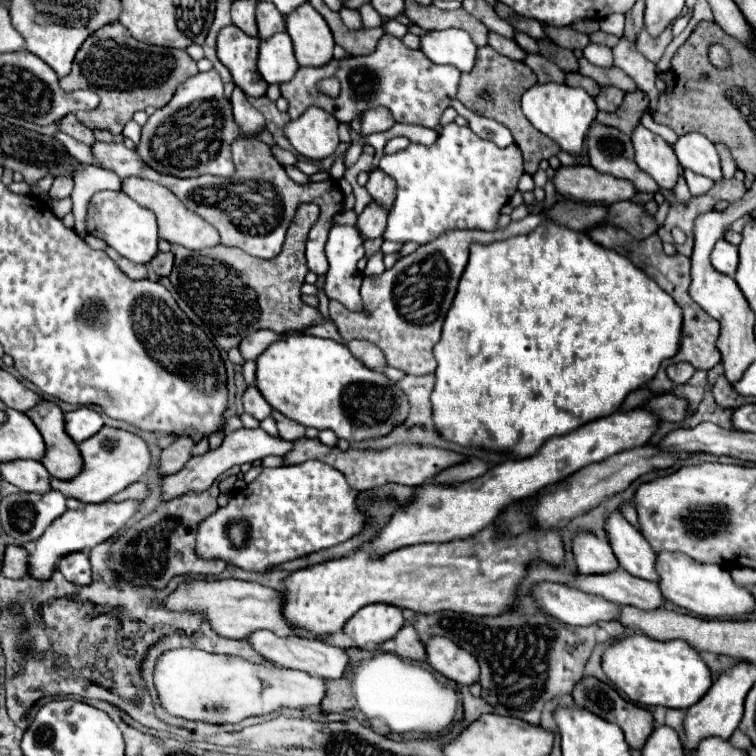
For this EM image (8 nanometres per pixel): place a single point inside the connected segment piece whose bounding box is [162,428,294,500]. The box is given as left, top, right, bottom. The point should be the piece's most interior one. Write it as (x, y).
(243, 445)

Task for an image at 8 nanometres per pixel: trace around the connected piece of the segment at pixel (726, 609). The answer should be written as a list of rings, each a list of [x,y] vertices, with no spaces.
[[[660,552],[654,566],[660,576],[658,586],[662,596],[700,618],[734,618],[736,614],[746,614],[754,608],[750,590],[736,586],[726,568],[716,564],[700,564],[682,552]]]

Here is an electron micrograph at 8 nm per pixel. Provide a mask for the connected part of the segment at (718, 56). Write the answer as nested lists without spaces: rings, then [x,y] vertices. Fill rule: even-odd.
[[[712,44],[708,50],[708,56],[716,68],[728,68],[730,66],[730,58],[728,58],[730,54],[722,44]]]

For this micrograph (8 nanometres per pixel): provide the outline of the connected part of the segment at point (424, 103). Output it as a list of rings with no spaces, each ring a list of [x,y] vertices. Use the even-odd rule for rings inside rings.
[[[384,34],[372,54],[332,60],[324,68],[300,68],[290,82],[280,84],[280,92],[290,102],[288,114],[292,120],[296,120],[308,106],[324,108],[326,112],[334,114],[338,122],[350,122],[354,116],[364,114],[368,108],[386,106],[394,114],[396,122],[438,128],[442,112],[456,98],[458,82],[458,68],[436,66],[420,50],[404,48],[398,38]],[[330,76],[336,76],[340,82],[340,94],[336,98],[326,96],[316,88],[320,80]]]

